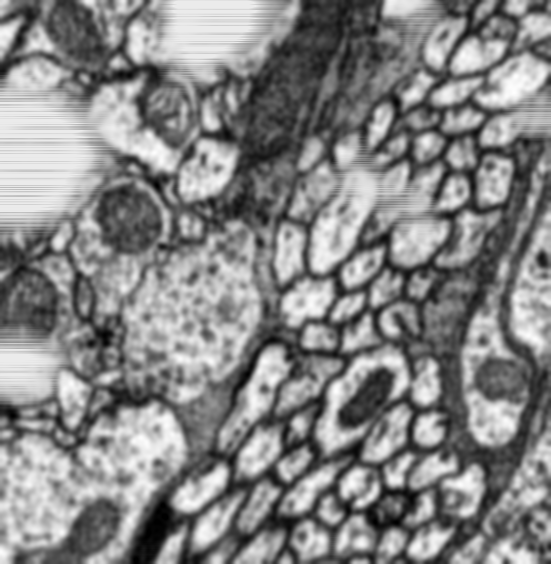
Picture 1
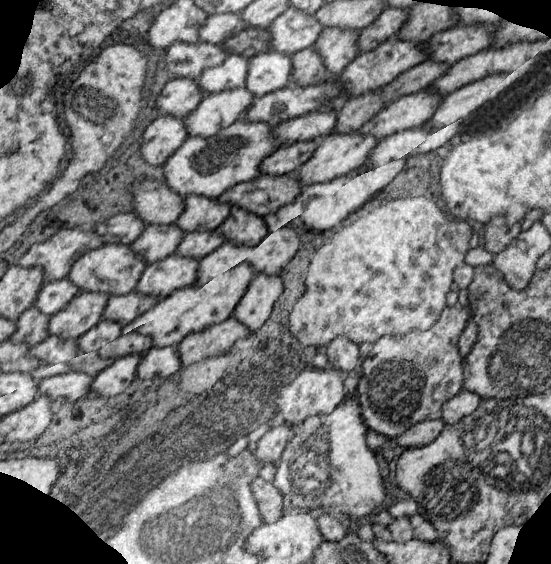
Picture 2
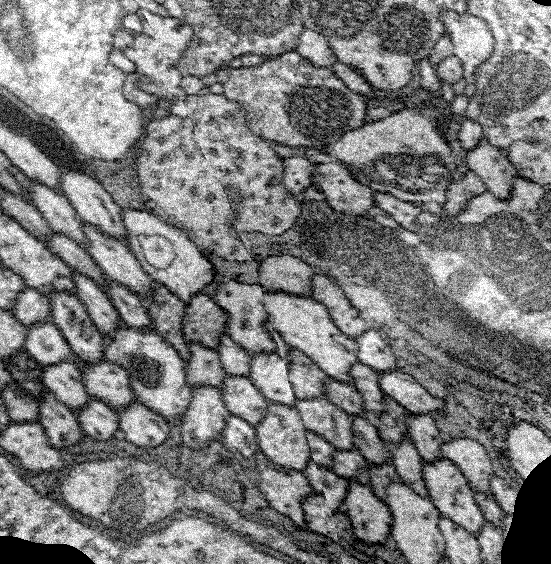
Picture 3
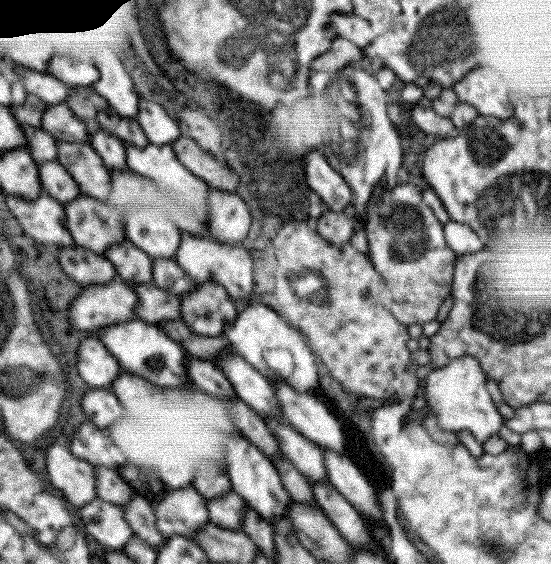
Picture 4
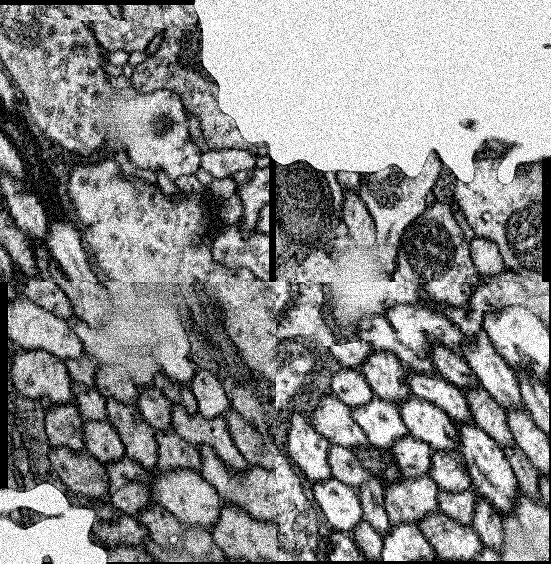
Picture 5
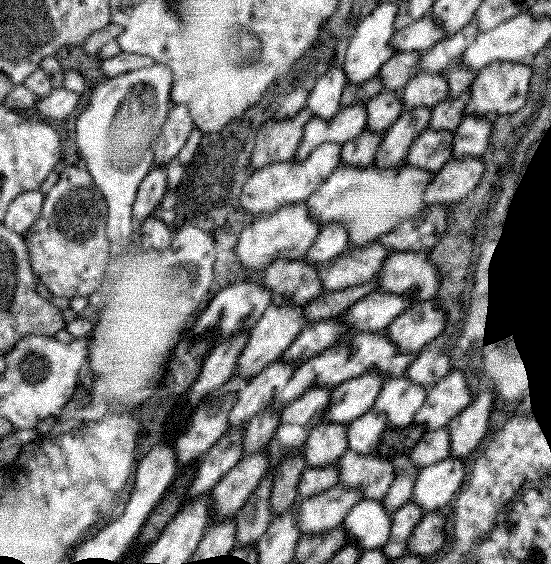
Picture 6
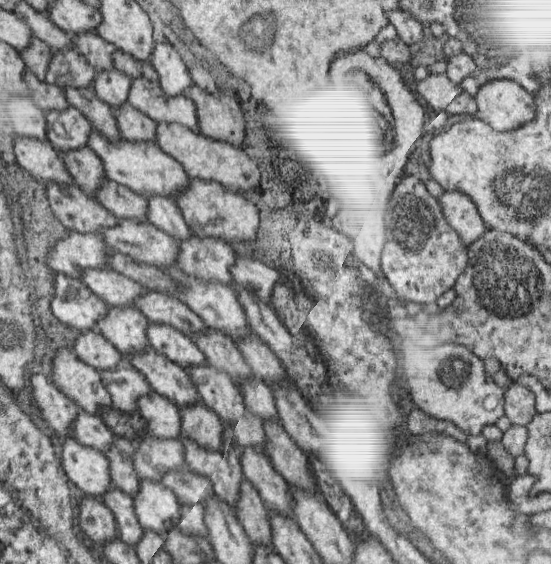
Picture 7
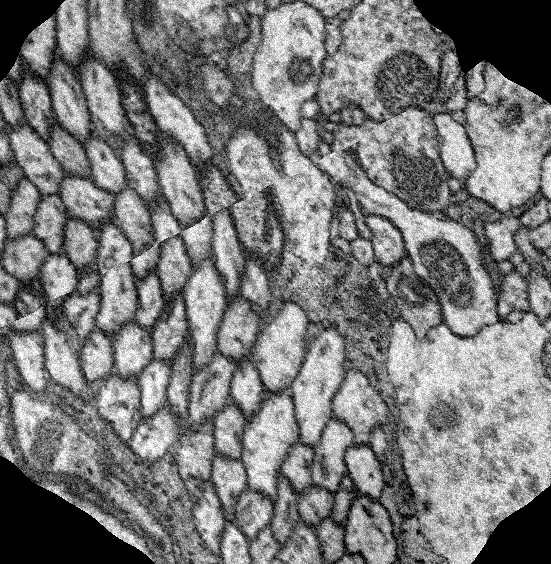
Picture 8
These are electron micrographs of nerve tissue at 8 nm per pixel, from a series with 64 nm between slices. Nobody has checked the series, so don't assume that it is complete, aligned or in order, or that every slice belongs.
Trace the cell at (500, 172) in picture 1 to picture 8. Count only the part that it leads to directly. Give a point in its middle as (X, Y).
(234, 554)

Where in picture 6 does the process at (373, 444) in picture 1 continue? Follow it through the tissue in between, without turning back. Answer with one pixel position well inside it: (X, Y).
(372, 352)

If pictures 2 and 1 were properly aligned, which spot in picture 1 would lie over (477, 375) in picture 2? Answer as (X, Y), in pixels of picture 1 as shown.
(62, 272)

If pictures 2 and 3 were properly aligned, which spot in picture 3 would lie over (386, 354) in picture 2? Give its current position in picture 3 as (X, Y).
(291, 132)

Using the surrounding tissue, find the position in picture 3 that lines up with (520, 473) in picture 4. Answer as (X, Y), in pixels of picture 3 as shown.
(91, 8)

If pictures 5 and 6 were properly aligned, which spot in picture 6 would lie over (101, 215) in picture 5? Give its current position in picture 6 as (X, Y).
(114, 455)

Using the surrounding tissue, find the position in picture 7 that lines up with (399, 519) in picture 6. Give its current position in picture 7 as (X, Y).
(133, 510)

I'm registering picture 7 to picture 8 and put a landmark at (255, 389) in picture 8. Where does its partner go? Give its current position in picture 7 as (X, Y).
(162, 198)

